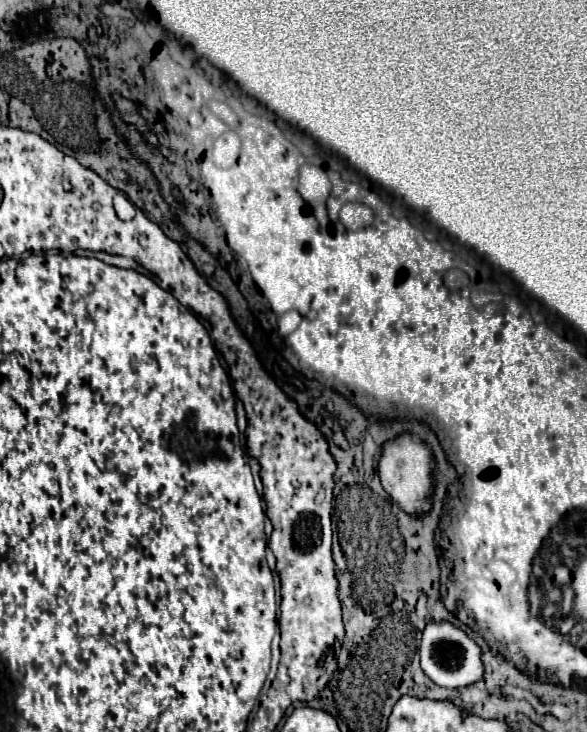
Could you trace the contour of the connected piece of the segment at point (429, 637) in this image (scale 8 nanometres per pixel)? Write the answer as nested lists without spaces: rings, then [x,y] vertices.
[[[430,622],[426,626],[422,634],[422,644],[420,644],[420,660],[426,676],[442,688],[462,688],[480,680],[484,674],[480,648],[476,646],[476,642],[472,642],[462,630],[458,630],[448,622],[440,622],[440,624]]]

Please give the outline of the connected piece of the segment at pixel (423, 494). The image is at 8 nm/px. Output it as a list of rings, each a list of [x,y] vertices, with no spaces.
[[[400,436],[384,446],[380,464],[380,480],[386,492],[412,516],[430,508],[428,496],[432,494],[432,474],[434,474],[434,460],[432,452],[426,444],[414,442],[410,436]]]

